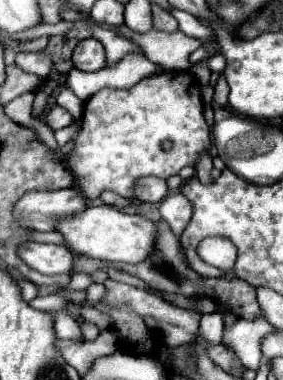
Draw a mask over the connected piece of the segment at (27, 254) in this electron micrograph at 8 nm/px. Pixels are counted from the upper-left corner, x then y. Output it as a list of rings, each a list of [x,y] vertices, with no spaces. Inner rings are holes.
[[[26,242],[18,248],[20,258],[34,270],[46,276],[74,276],[72,270],[72,254],[64,246],[56,244],[38,244],[38,242]]]

